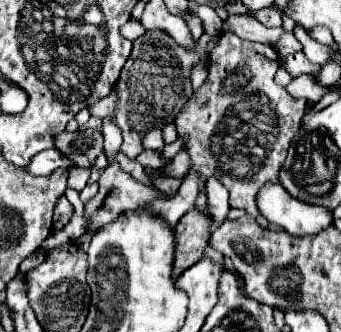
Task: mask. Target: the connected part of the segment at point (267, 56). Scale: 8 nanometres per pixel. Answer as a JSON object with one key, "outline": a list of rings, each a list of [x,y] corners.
{"outline":[[[223,32],[217,46],[209,54],[209,76],[205,84],[187,102],[187,108],[175,118],[179,136],[189,136],[185,150],[191,156],[191,170],[197,170],[203,180],[215,176],[229,190],[229,206],[241,208],[253,216],[261,228],[269,228],[269,222],[257,210],[257,192],[267,184],[279,184],[279,172],[283,168],[291,138],[299,132],[303,118],[303,102],[297,102],[283,86],[275,82],[275,72],[279,68],[279,54],[275,46],[243,40],[233,32]]]}

